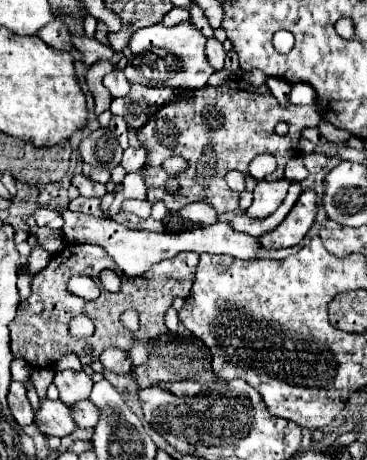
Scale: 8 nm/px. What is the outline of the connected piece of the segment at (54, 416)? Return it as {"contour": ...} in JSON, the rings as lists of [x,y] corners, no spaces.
{"contour":[[[40,400],[40,408],[36,414],[36,426],[46,436],[64,438],[76,430],[76,424],[70,416],[70,410],[62,400]]]}

